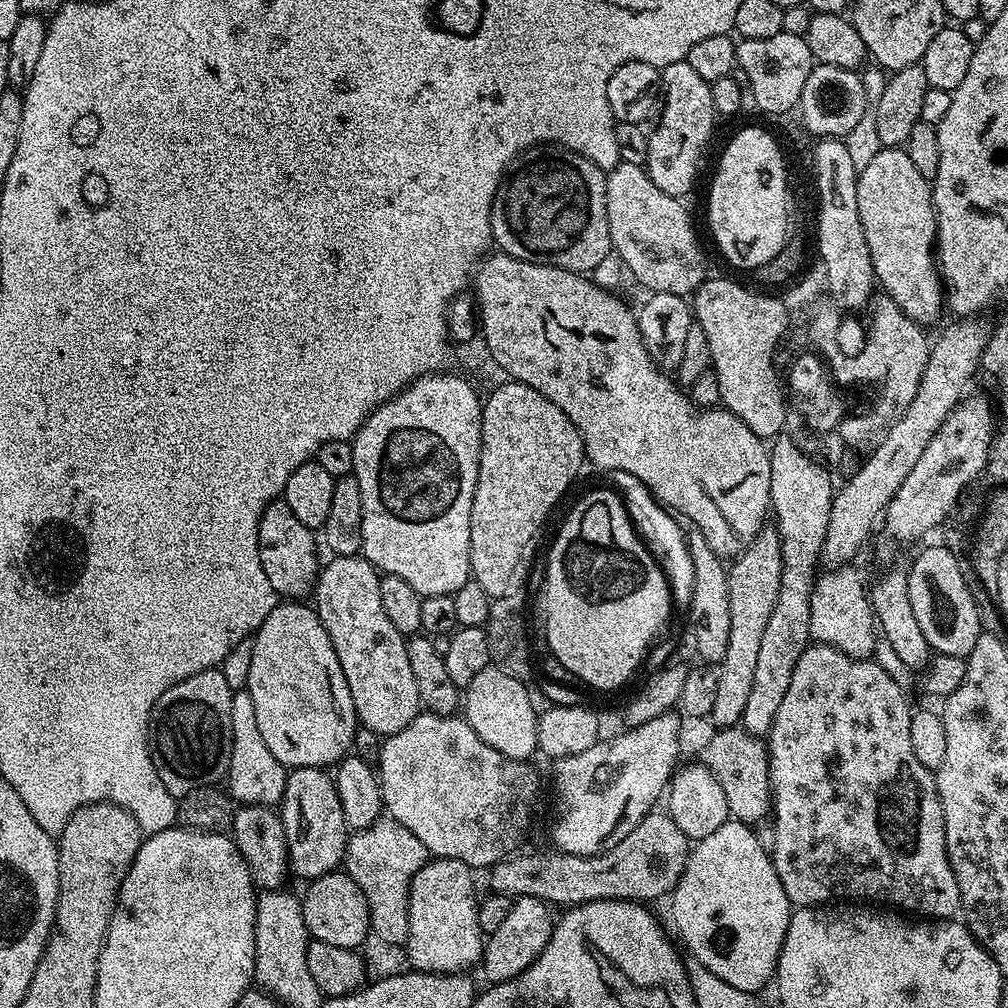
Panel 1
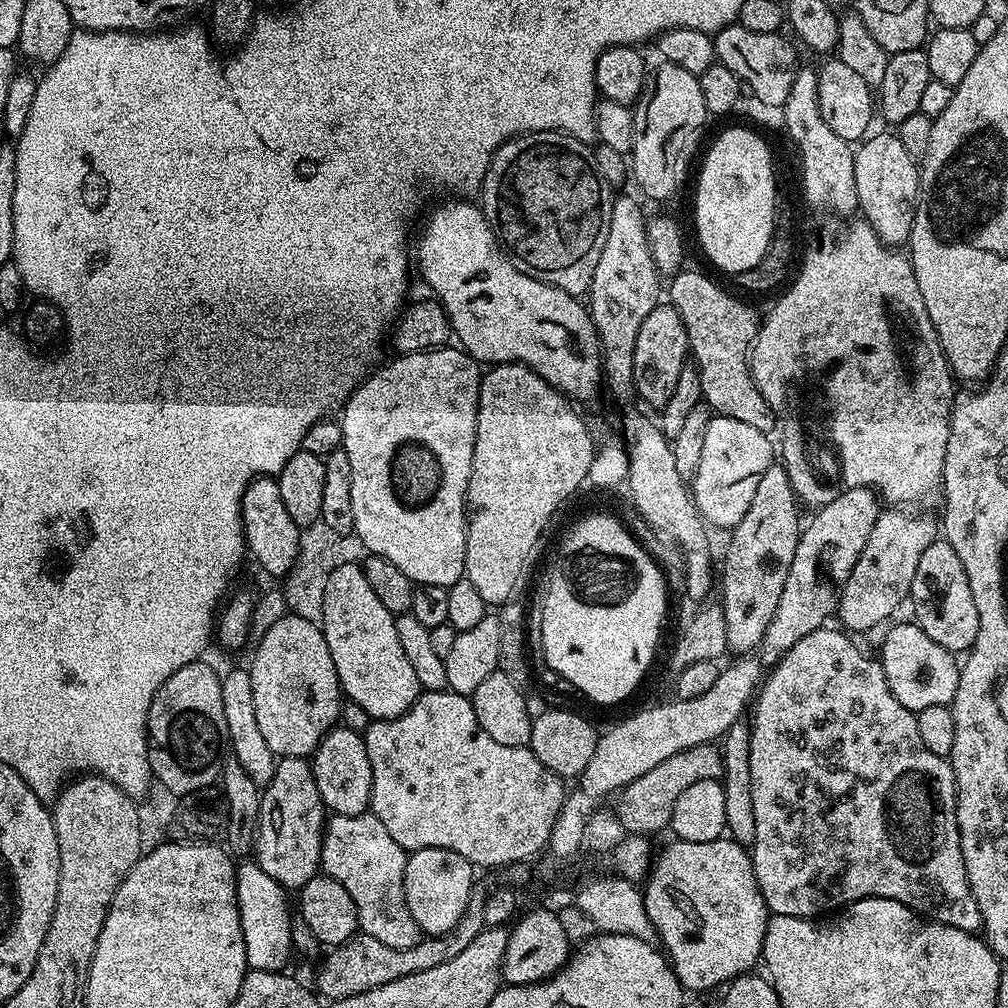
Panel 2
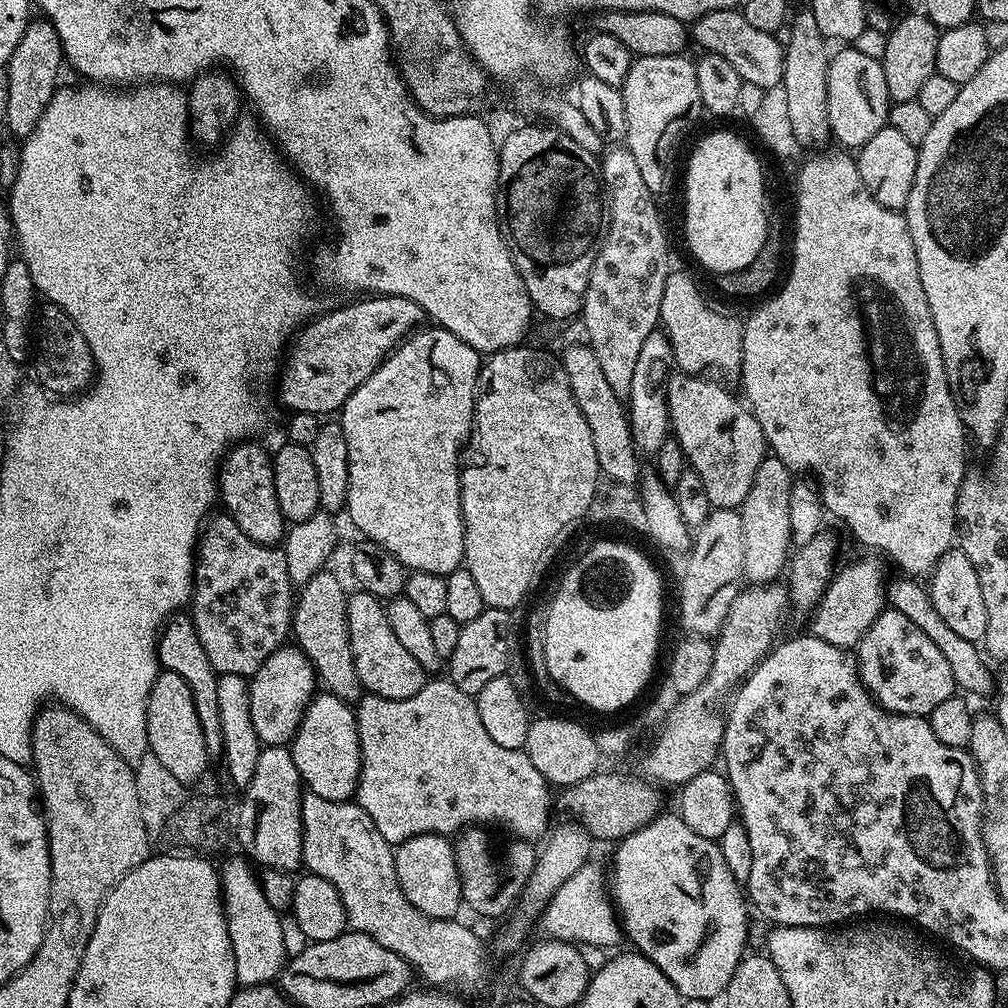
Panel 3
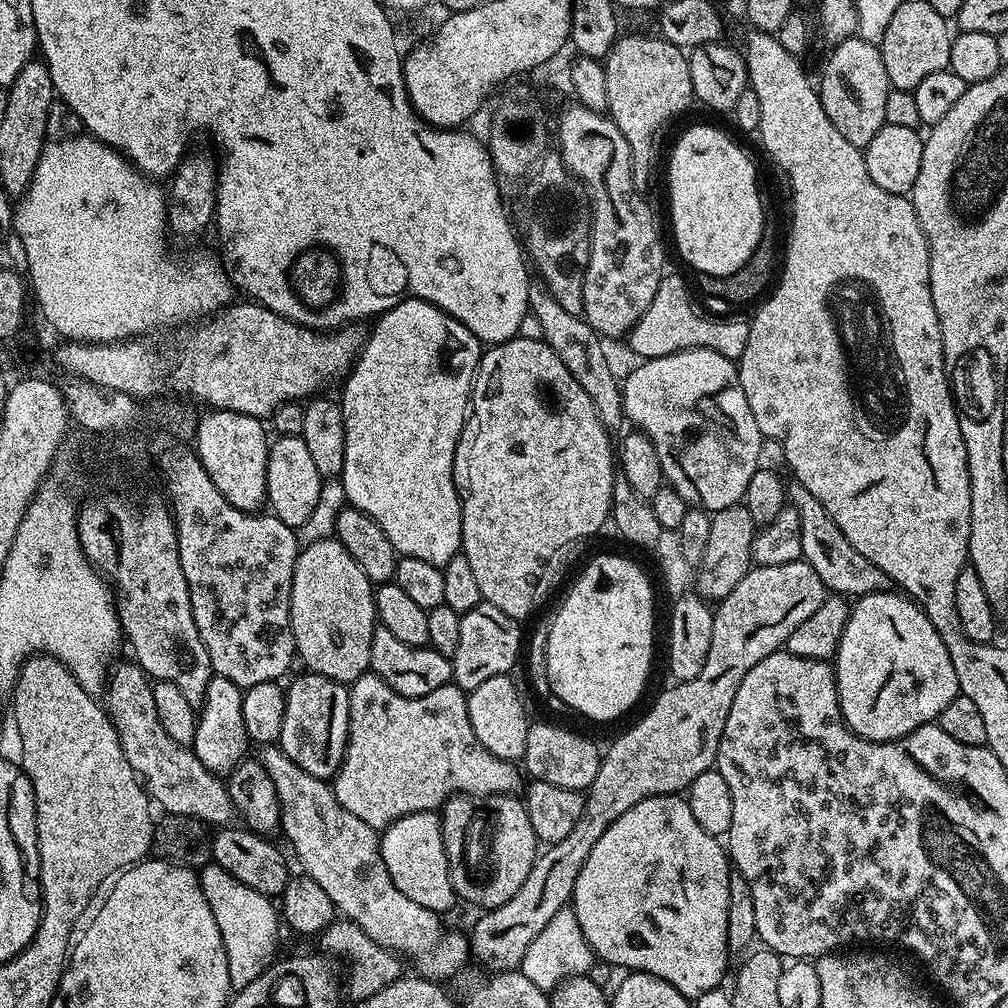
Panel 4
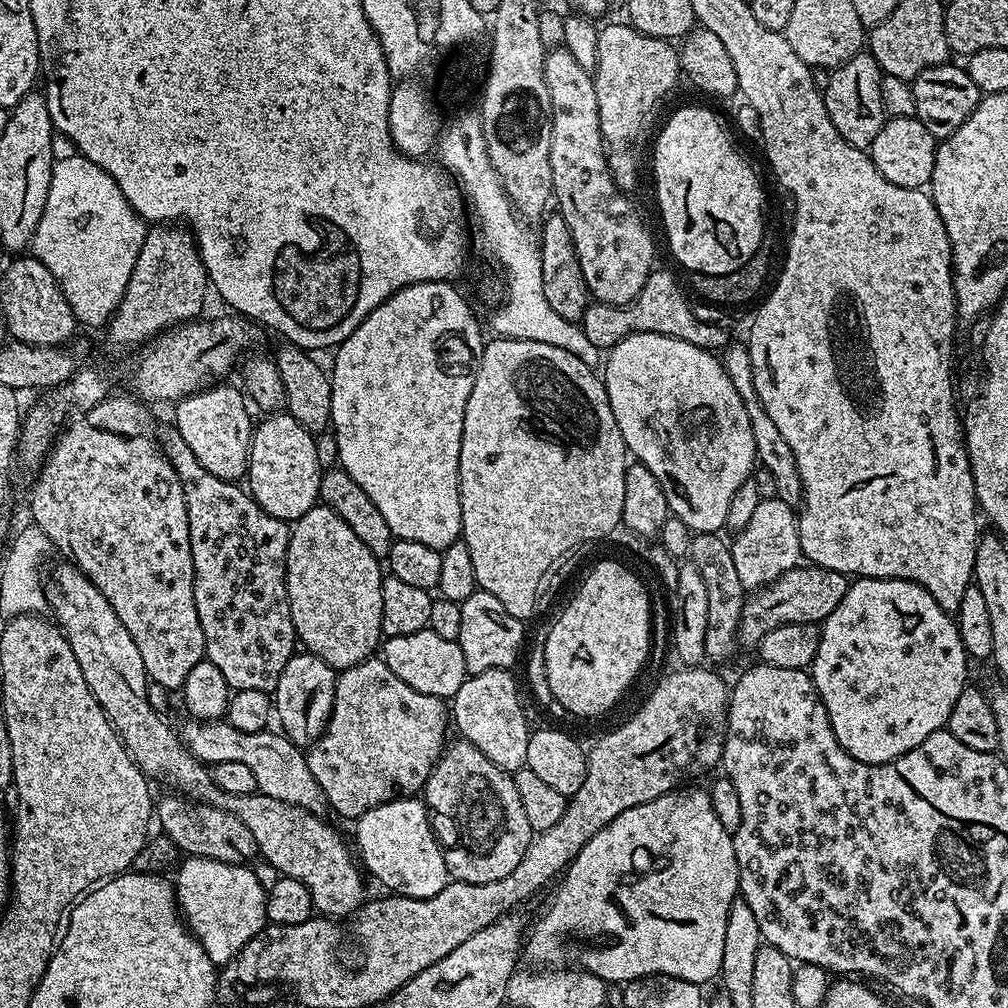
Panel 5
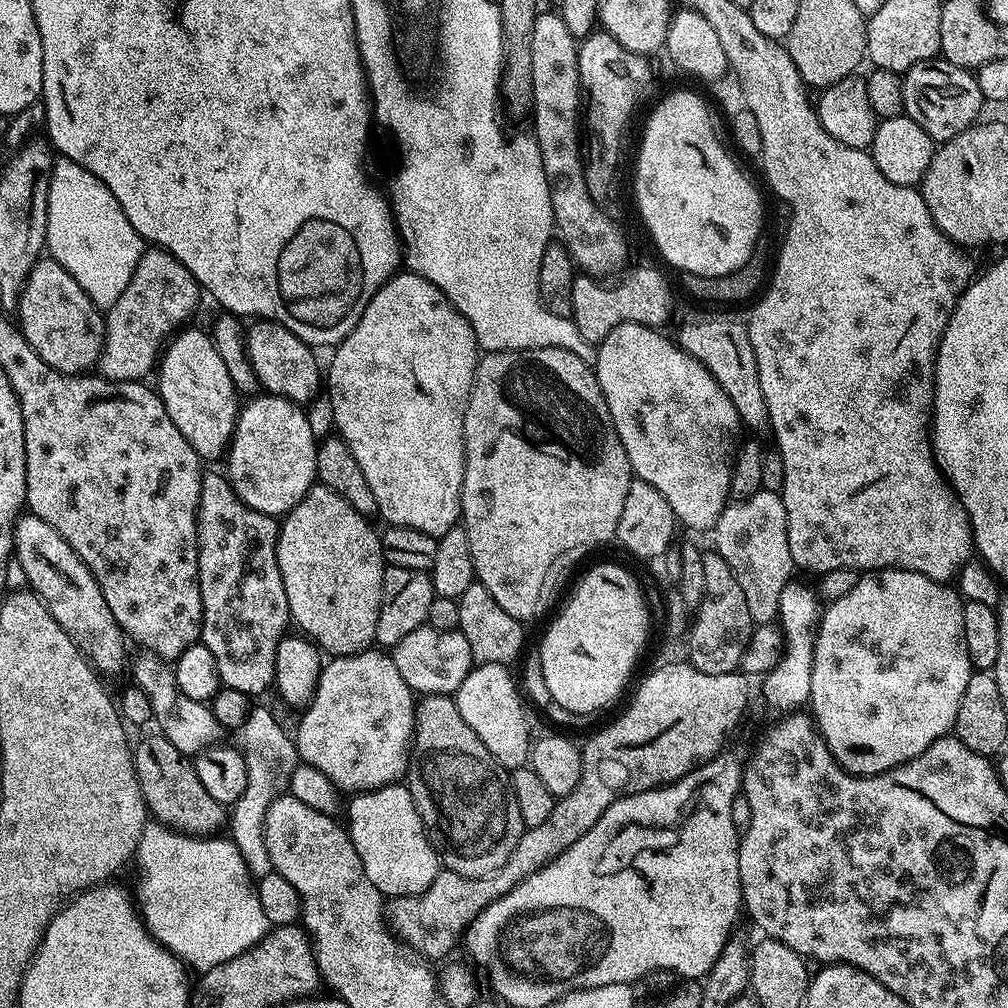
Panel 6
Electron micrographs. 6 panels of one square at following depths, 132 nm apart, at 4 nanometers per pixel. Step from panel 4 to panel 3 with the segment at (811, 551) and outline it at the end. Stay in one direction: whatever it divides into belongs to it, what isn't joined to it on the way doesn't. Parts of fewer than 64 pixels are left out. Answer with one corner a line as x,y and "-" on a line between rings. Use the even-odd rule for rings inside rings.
889,579
887,581
886,600
890,607
898,610
898,614
910,618
910,622
914,622
914,626
918,626
918,630
922,630
926,634
926,638
930,638
930,642
934,642
934,646
938,646
938,650
942,650
942,654
950,666
950,674
954,674
954,682
961,693
973,692
976,696
991,697
994,692
994,672
992,676
991,670
984,665
985,657
982,655
981,649
973,641
954,634
954,630
950,630
950,626
946,626
946,622
942,622
938,610
934,610
927,587
919,579
900,579
904,580

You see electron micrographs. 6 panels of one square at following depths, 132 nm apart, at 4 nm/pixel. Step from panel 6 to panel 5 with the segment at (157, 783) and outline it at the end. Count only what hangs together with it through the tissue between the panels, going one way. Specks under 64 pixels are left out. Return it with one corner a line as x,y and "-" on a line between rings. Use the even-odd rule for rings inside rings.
169,793
156,804
156,820
160,822
163,835
174,842
177,849
188,856
214,858
215,861
242,864
257,857
254,836
238,818
228,811
206,803
189,800
177,793

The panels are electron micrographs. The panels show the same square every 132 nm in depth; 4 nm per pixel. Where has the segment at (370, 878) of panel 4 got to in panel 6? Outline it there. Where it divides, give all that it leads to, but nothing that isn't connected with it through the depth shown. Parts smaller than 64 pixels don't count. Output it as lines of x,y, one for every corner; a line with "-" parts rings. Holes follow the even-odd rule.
142,654
132,664
132,676
135,687
146,694
146,698
152,707
152,719
155,727
162,735
173,743
181,751
182,755
189,758
195,757
197,752
203,748
212,747
213,743
219,741
222,735
222,729
218,718
214,718
212,709
203,700
191,700
186,698
178,690
176,673
171,663
165,662
159,656
151,654

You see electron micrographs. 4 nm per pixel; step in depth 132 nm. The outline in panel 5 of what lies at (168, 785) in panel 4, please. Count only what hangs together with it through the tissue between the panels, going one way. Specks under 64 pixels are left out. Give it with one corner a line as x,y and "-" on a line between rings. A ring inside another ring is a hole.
63,563
55,568
52,580
49,579
47,603
54,610
53,617
61,632
70,642
86,684
120,734
124,748
140,771
153,781
161,780
169,784
169,789
189,800
228,811
250,830
263,863
274,866
281,876
302,882
302,886
310,890
312,907
319,915
329,918
351,917
366,900
365,877
361,865
354,859
353,849
349,845
348,849
343,838
326,821
319,820
321,817
315,812
278,802
278,798
261,796
257,791
235,796
217,786
209,765
203,764
186,747
177,729
175,732
164,721
165,717
156,712
154,706
150,706
150,681
145,674
142,654
109,600
79,568

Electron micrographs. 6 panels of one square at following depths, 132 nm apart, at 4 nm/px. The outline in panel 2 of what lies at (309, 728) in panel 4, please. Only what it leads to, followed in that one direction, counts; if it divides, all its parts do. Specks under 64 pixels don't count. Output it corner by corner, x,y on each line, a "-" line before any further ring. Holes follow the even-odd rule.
343,726
331,728
320,740
310,757
314,783
318,785
318,794
322,794
325,809
333,816
353,816
369,811
372,802
372,767
366,754
366,742
363,735

